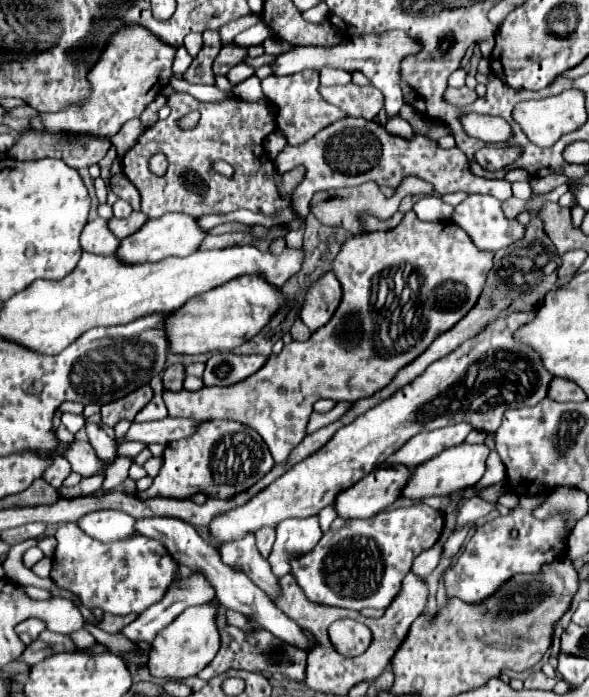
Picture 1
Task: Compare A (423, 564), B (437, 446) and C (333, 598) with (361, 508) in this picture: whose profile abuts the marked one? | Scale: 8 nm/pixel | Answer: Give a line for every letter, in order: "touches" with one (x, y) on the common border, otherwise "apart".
A: apart
B: touches (397, 465)
C: touches (363, 519)

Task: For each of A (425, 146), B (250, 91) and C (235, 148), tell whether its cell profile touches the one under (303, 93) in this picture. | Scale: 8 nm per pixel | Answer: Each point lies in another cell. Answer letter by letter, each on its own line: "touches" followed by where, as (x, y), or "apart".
A: touches (317, 132)
B: touches (262, 89)
C: touches (276, 119)

